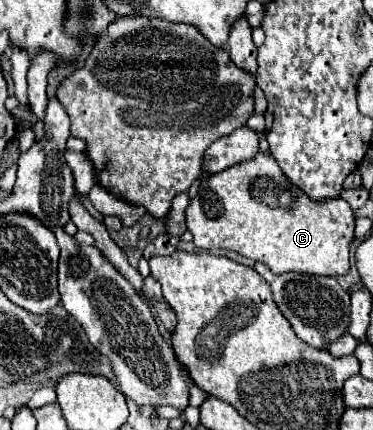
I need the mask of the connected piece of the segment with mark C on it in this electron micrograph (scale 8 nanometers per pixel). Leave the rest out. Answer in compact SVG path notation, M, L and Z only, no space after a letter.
M259 151L253 159L227 167L201 183L199 193L185 209L185 225L193 233L193 243L199 249L229 249L253 261L269 265L273 273L309 273L309 275L345 275L349 271L349 245L353 241L355 217L353 209L343 199L311 203L299 187L287 183L273 155Z

